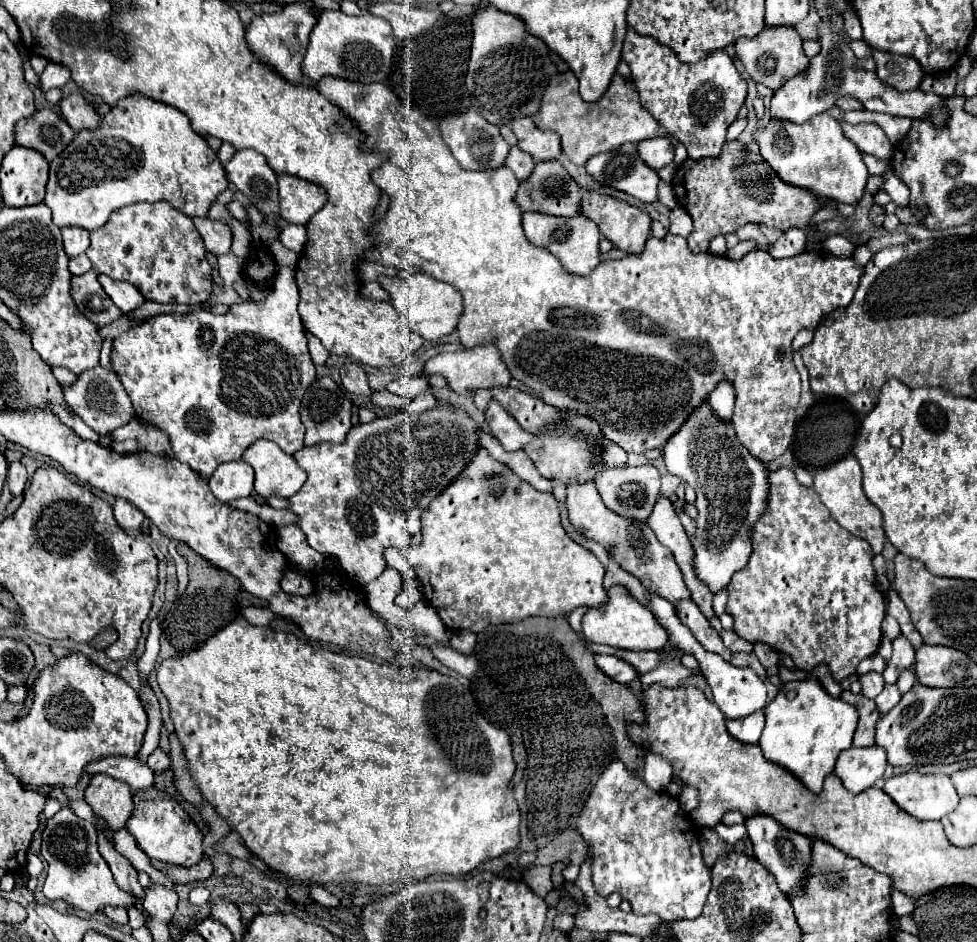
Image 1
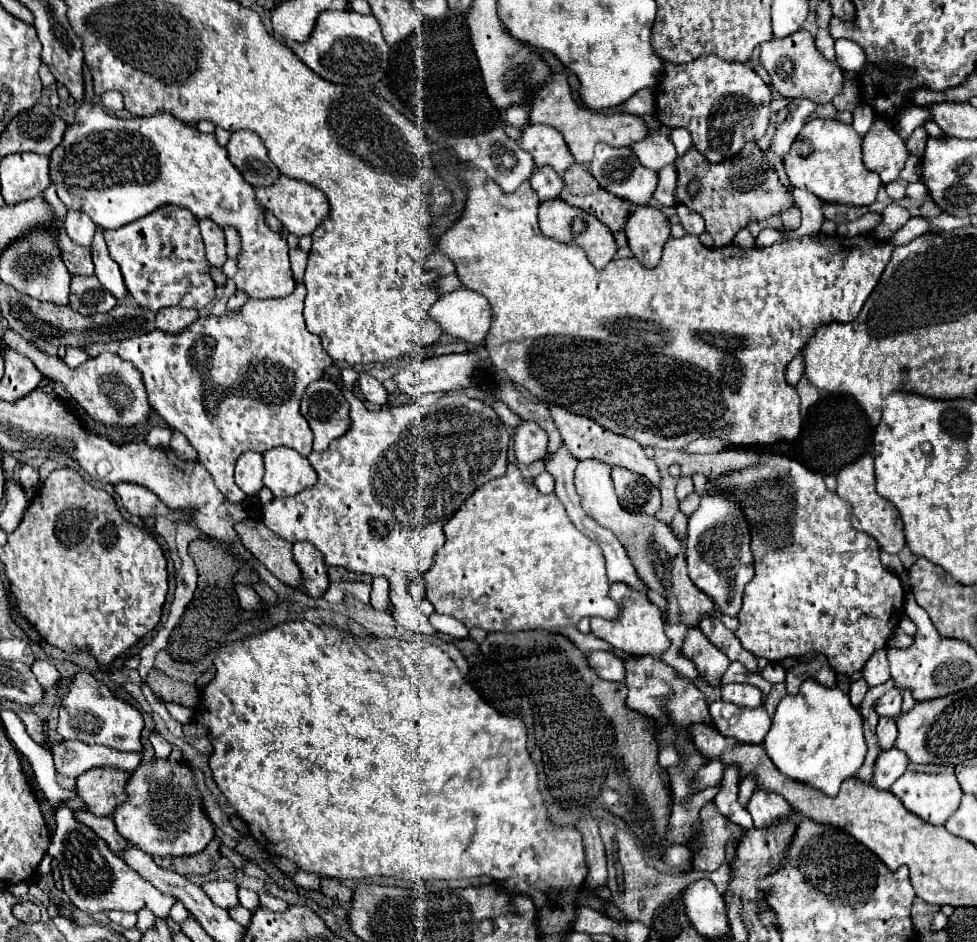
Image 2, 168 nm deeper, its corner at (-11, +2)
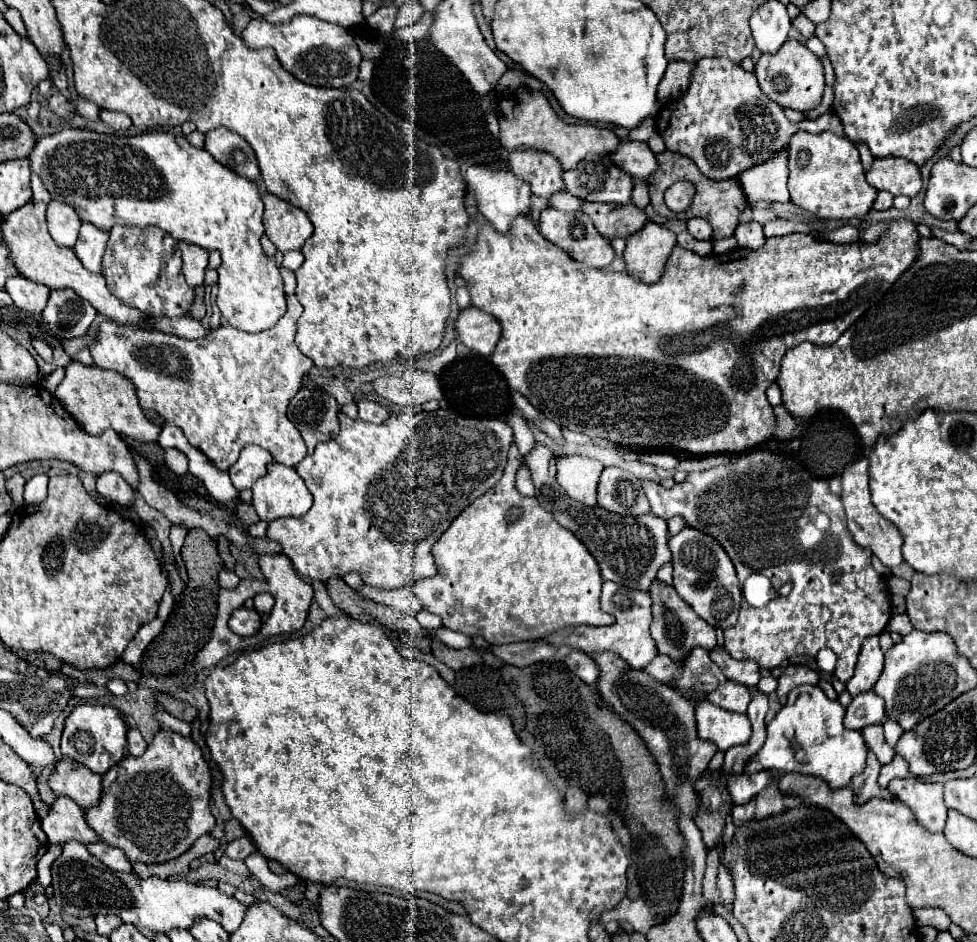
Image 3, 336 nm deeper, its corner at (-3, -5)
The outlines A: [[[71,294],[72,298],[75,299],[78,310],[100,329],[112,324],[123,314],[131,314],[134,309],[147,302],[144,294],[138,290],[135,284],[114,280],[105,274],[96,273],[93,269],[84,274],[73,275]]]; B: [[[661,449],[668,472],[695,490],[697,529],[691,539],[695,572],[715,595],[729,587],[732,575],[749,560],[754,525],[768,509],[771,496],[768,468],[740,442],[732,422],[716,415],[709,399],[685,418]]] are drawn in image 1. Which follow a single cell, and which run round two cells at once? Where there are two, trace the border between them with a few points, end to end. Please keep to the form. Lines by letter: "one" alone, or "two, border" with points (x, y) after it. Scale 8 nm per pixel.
A: two, border (99, 274), (97, 277), (103, 290), (123, 313)
B: one

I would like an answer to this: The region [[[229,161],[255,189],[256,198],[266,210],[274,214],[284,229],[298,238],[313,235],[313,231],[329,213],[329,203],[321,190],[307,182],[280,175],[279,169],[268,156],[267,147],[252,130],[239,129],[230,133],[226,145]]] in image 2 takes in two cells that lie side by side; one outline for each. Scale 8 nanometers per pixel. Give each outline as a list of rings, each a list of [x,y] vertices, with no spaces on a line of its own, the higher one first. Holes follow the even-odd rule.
[[[252,130],[232,131],[226,149],[229,161],[253,187],[265,187],[279,178],[279,169],[269,158],[267,147]]]
[[[279,175],[273,184],[254,187],[254,189],[260,204],[263,204],[271,214],[274,214],[275,218],[283,224],[284,229],[298,238],[313,235],[313,231],[318,228],[329,213],[329,203],[325,194],[307,182]]]

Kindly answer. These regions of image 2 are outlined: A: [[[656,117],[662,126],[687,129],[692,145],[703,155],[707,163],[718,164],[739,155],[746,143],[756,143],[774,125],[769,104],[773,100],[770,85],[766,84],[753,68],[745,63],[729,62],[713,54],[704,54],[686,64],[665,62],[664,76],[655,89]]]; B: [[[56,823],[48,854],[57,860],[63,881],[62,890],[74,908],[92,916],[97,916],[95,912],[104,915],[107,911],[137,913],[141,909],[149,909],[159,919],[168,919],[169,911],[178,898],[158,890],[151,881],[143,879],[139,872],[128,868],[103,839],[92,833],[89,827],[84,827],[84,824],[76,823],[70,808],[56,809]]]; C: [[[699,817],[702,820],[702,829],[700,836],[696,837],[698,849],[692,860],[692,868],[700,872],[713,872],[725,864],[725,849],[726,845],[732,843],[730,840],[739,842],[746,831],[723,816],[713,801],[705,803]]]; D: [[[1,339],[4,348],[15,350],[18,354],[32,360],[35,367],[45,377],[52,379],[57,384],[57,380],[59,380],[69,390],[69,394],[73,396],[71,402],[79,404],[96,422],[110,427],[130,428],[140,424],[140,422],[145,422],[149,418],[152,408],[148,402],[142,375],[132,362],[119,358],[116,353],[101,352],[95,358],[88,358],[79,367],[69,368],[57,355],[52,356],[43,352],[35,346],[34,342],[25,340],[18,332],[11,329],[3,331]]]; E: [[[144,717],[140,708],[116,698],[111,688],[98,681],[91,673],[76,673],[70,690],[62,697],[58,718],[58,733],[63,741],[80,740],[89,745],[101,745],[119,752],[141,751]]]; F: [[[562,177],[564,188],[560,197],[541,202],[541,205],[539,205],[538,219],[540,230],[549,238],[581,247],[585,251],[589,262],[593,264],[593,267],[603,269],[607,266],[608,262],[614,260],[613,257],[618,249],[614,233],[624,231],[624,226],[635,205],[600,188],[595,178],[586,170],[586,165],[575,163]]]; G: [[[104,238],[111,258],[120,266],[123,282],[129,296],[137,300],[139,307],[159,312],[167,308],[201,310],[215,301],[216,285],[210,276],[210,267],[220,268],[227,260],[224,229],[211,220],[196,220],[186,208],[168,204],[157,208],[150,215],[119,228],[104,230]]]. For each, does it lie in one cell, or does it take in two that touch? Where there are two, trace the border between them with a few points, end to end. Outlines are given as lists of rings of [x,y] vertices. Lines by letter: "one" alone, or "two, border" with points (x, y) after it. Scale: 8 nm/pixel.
A: one
B: one
C: one
D: one
E: one
F: two, border (560, 196), (564, 201), (581, 207), (597, 217), (613, 233)
G: two, border (198, 220), (199, 237), (202, 240), (203, 254), (209, 267)

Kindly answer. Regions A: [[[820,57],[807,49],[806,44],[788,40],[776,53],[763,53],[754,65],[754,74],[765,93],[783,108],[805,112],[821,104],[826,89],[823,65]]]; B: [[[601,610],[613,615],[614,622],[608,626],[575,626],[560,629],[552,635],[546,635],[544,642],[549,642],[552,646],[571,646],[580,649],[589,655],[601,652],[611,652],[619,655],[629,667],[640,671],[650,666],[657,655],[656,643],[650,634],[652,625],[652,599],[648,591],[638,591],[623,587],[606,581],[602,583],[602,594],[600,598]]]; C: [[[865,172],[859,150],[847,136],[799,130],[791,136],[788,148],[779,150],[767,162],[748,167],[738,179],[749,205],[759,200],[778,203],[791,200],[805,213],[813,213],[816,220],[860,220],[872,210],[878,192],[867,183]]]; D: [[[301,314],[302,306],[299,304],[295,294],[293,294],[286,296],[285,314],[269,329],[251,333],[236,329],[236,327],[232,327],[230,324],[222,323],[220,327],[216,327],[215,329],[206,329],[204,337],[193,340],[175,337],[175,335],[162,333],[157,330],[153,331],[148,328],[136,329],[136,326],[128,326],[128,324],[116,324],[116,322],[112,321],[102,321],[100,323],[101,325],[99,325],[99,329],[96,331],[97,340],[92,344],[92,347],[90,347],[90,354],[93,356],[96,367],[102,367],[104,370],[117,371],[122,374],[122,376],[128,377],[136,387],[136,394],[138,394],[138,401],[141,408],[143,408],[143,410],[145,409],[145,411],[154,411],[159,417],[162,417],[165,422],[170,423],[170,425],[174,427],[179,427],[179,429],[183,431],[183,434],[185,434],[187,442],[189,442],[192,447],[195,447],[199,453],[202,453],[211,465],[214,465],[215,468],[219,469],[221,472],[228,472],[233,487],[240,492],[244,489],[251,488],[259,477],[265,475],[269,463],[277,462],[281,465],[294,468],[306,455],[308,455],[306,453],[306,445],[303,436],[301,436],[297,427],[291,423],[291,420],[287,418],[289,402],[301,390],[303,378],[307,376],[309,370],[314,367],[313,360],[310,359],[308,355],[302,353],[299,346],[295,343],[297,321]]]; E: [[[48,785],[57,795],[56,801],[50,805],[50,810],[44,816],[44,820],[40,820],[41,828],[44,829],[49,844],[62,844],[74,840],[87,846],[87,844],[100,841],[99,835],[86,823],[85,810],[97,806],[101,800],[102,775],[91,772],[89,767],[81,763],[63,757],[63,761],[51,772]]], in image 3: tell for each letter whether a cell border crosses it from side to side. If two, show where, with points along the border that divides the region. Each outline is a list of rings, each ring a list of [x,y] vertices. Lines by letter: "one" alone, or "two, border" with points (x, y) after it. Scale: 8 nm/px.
A: one
B: one
C: two, border (788, 148), (788, 174), (785, 185), (790, 199)
D: two, border (274, 461), (266, 449), (251, 443), (247, 444), (240, 451), (228, 472)
E: two, border (57, 796), (68, 796), (84, 810)

